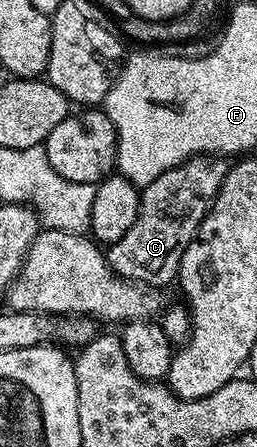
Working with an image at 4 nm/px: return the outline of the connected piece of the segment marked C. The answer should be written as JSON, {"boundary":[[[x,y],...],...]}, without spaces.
{"boundary":[[[195,155],[186,163],[180,163],[177,167],[167,169],[167,173],[155,177],[155,181],[151,181],[151,185],[147,185],[140,192],[141,211],[135,217],[135,225],[131,225],[131,229],[127,229],[127,233],[123,233],[119,241],[108,244],[107,258],[113,272],[124,279],[133,280],[134,283],[146,283],[148,287],[158,289],[165,289],[169,282],[174,282],[183,261],[183,253],[196,237],[229,168],[230,164],[222,156]]]}

